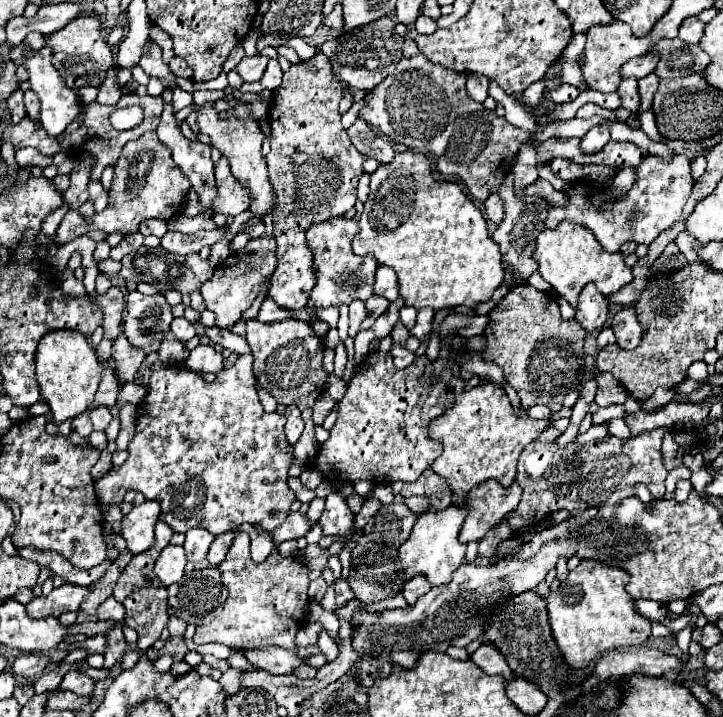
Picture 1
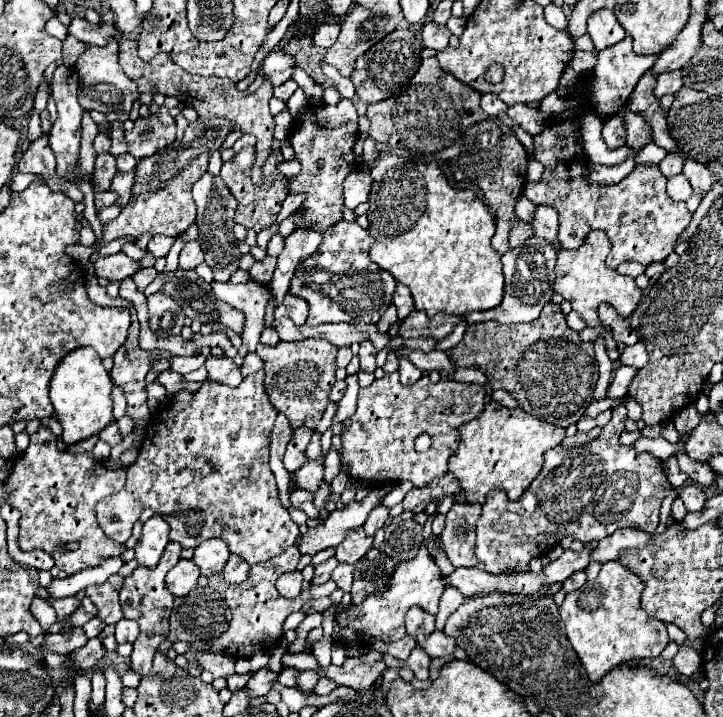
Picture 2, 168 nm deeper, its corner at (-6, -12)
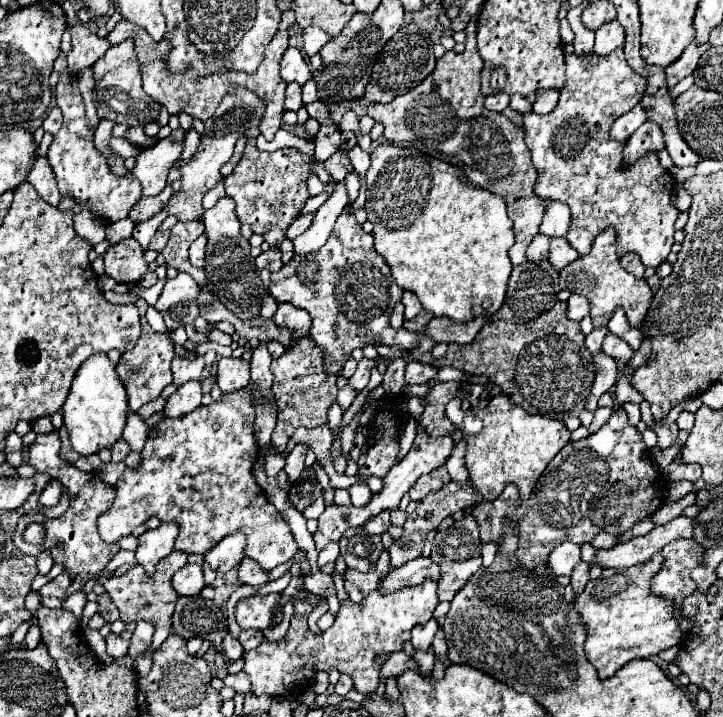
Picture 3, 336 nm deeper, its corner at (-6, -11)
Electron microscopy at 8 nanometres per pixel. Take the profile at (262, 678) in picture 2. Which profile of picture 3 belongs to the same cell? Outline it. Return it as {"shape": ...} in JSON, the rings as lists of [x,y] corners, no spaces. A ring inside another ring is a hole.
{"shape":[[[427,579],[417,587],[407,587],[389,595],[373,591],[359,605],[351,603],[349,599],[341,601],[333,627],[319,635],[309,629],[307,615],[293,615],[291,627],[281,641],[263,641],[257,649],[243,653],[243,671],[251,677],[255,695],[297,695],[309,685],[307,681],[315,677],[315,671],[331,669],[351,675],[355,689],[369,695],[379,685],[381,663],[375,663],[375,659],[403,651],[403,643],[411,639],[411,629],[427,623],[433,617],[437,603],[437,583]]]}

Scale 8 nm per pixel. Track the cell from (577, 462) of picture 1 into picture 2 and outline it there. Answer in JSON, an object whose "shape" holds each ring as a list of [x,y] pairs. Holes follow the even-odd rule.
{"shape":[[[619,404],[617,408],[613,408],[613,416],[609,424],[603,428],[599,438],[595,438],[587,446],[573,446],[573,448],[557,446],[545,452],[545,462],[541,472],[531,482],[531,486],[523,492],[519,502],[509,502],[503,512],[499,512],[491,500],[483,504],[483,512],[477,520],[475,556],[479,558],[479,562],[485,564],[487,572],[501,574],[507,568],[529,570],[531,558],[541,556],[567,534],[573,534],[575,540],[581,542],[593,542],[625,526],[637,526],[637,528],[645,528],[647,532],[655,532],[659,524],[661,502],[665,496],[673,492],[673,486],[665,478],[663,462],[659,458],[651,456],[649,452],[635,452],[631,446],[621,446],[617,442],[619,434],[625,430],[625,414],[627,414],[625,406]]]}

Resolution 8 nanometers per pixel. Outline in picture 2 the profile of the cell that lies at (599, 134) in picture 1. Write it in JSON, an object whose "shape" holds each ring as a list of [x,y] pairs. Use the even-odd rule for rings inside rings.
{"shape":[[[611,116],[609,120],[605,120],[601,136],[611,150],[623,146],[625,144],[625,124],[623,124],[623,120],[619,116]]]}

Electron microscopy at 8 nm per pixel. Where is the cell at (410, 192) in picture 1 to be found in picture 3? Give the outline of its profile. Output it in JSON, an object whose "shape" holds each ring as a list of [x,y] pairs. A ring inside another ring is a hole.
{"shape":[[[379,145],[379,147],[375,147],[371,151],[371,161],[373,163],[371,163],[371,169],[367,173],[367,203],[365,203],[365,211],[369,215],[369,221],[375,225],[375,229],[373,229],[375,251],[389,263],[393,279],[399,283],[399,287],[405,289],[405,291],[413,291],[419,297],[423,309],[431,311],[435,317],[445,315],[445,317],[449,317],[453,321],[467,321],[467,319],[473,319],[473,317],[483,317],[483,313],[487,313],[487,315],[497,313],[501,309],[501,305],[503,305],[503,299],[505,299],[505,293],[507,293],[507,281],[509,281],[509,275],[511,275],[511,269],[513,269],[513,265],[509,263],[507,251],[515,243],[513,221],[507,215],[505,199],[501,199],[499,195],[493,195],[491,191],[477,189],[473,185],[465,185],[459,179],[459,169],[455,165],[451,165],[447,161],[441,161],[441,159],[435,159],[431,155],[425,155],[419,149],[407,149],[407,147],[397,147],[397,145]],[[487,297],[493,301],[493,307],[485,311],[481,307],[481,303]]]}

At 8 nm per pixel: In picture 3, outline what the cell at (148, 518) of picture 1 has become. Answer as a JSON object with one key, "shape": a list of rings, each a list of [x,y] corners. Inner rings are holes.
{"shape":[[[161,523],[157,529],[149,529],[139,537],[139,547],[135,555],[137,563],[145,567],[147,575],[153,575],[155,565],[173,551],[177,535],[179,535],[177,523]]]}

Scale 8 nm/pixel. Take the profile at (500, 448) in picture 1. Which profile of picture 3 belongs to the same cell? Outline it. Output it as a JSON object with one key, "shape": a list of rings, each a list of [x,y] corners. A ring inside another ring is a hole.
{"shape":[[[497,395],[484,409],[471,408],[461,427],[467,442],[467,469],[473,487],[483,499],[493,501],[507,483],[519,487],[521,499],[529,499],[537,479],[549,461],[569,443],[569,429],[557,419],[545,415],[529,415],[521,407],[509,403],[509,397]]]}

